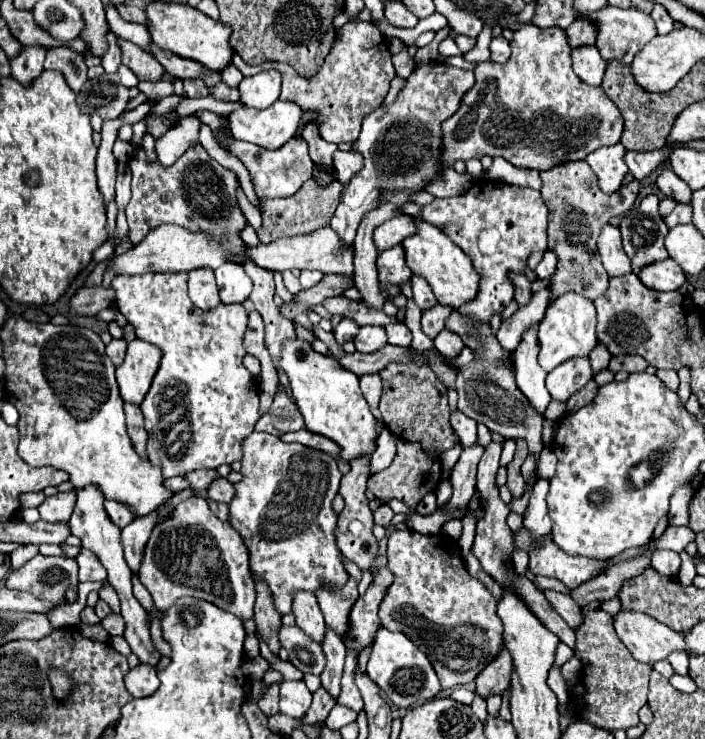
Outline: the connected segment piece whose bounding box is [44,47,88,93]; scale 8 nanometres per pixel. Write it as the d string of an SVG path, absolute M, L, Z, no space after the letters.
M52 49L46 53L46 61L44 61L44 67L46 69L54 69L54 71L60 71L68 83L68 87L78 93L80 87L84 85L86 81L86 63L84 63L84 57L74 53L72 49Z

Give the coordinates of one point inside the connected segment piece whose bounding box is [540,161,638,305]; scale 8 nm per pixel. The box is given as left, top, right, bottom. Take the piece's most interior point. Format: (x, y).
(578, 209)

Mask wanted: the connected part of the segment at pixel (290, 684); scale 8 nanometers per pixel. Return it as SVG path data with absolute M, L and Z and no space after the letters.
M284 681L280 685L280 713L302 719L310 709L312 693L308 691L304 681Z

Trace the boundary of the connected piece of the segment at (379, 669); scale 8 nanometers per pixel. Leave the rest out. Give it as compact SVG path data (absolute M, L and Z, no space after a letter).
M382 627L376 633L366 673L384 691L384 695L390 699L392 705L404 709L430 701L442 691L436 671L432 669L428 657L404 633L392 633Z

